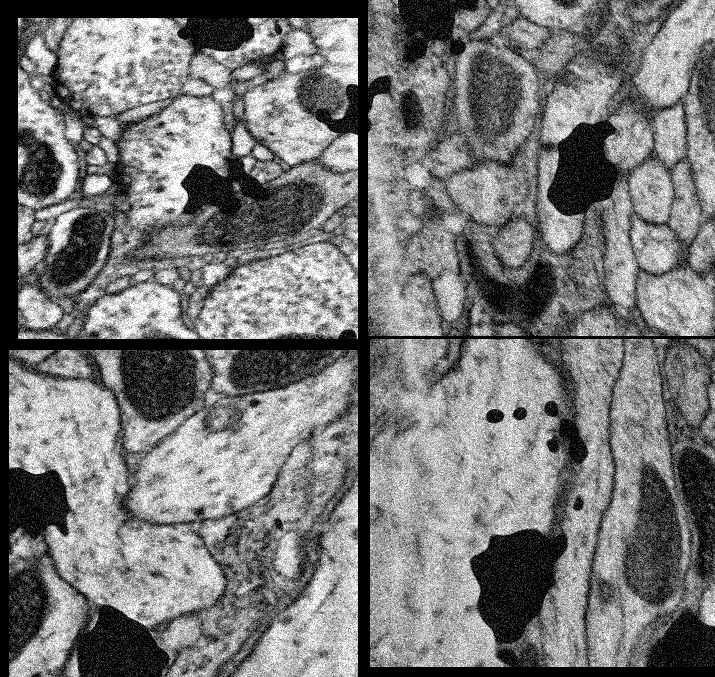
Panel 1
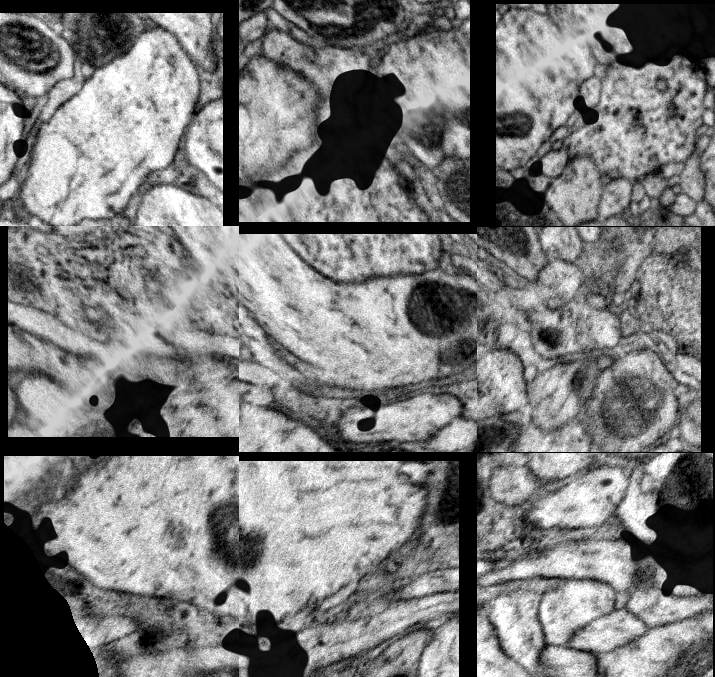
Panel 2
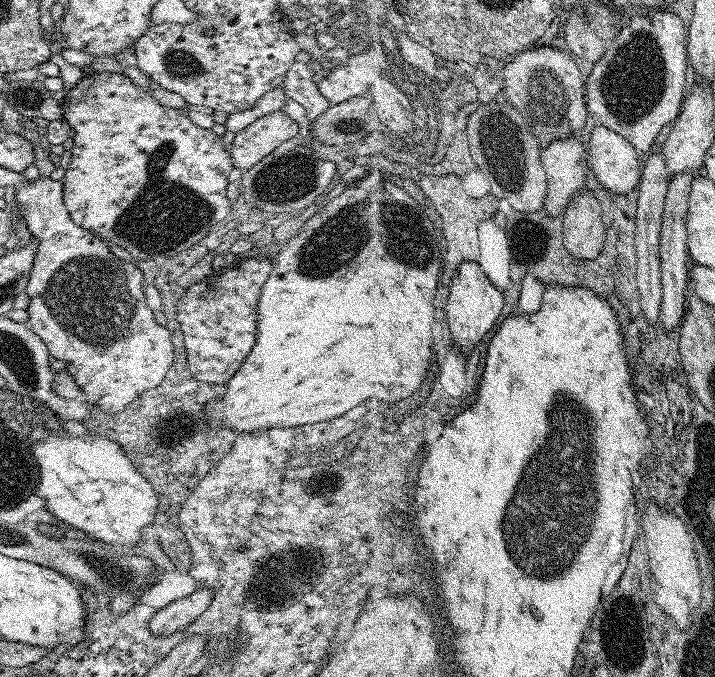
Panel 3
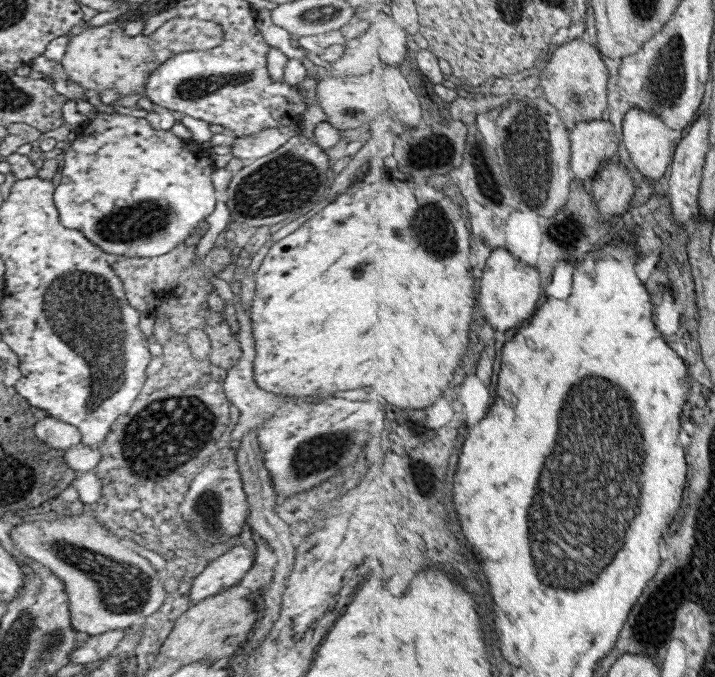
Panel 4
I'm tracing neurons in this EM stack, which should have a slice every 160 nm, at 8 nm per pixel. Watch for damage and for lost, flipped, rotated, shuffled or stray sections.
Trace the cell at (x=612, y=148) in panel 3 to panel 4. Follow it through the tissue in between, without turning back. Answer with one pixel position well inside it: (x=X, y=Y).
(x=650, y=142)

